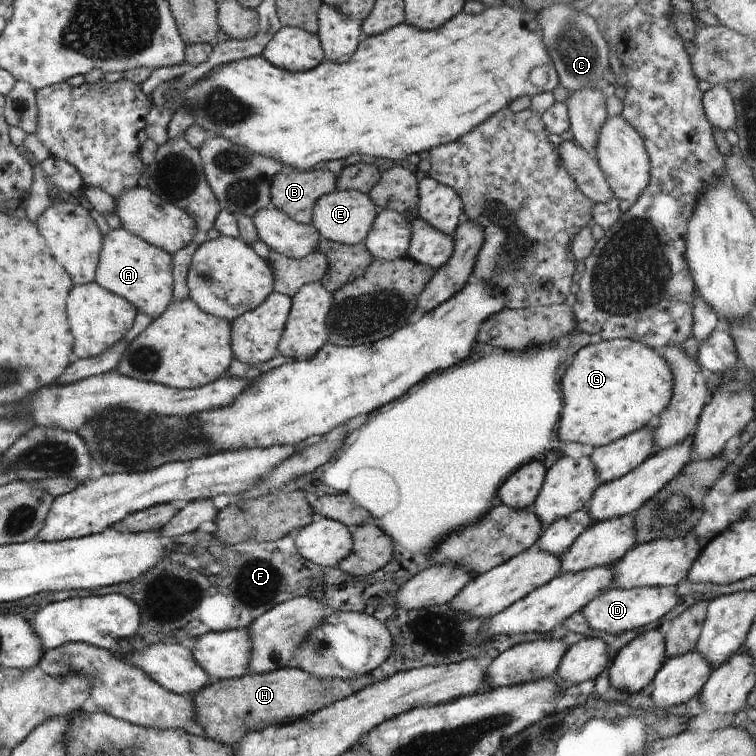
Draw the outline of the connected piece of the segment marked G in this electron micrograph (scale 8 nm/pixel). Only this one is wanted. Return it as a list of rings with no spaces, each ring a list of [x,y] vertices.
[[[629,339],[601,341],[583,347],[574,357],[570,367],[560,375],[564,410],[560,422],[560,440],[590,447],[604,447],[616,440],[629,436],[639,429],[654,424],[659,415],[668,407],[673,396],[673,375],[671,367],[650,346]]]

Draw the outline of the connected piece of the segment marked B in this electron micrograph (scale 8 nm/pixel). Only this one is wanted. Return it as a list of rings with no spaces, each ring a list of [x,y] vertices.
[[[319,166],[308,171],[285,169],[274,176],[271,185],[271,206],[282,210],[292,220],[301,224],[311,224],[315,203],[322,197],[337,191],[336,176]]]

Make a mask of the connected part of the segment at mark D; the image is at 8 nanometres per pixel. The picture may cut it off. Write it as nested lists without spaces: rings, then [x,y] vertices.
[[[677,587],[612,588],[588,602],[581,612],[590,629],[594,629],[595,632],[598,630],[605,634],[620,635],[660,620],[673,610],[678,602]]]

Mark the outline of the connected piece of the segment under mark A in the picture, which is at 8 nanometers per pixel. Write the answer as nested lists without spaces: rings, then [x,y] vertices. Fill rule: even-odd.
[[[123,227],[118,230],[111,229],[103,236],[95,282],[108,292],[125,298],[138,313],[155,319],[172,303],[173,259],[168,252],[145,242],[140,236],[130,234]]]

